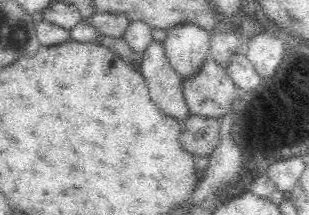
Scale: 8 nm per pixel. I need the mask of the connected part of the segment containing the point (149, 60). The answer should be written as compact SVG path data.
M153 40L142 51L141 72L153 102L171 117L183 121L191 115L181 91L181 77L167 60L163 42Z

